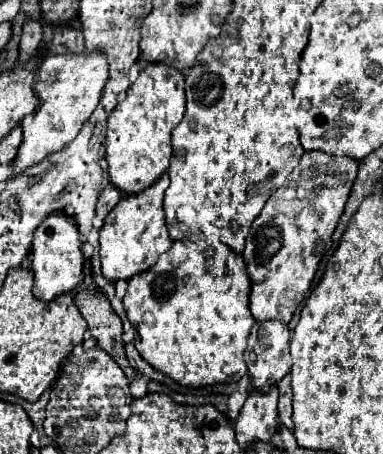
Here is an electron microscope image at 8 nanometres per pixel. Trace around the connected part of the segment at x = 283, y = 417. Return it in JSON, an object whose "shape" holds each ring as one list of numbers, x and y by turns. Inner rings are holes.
{"shape":[[286,375,280,383,278,383,278,391,280,391,280,401,278,401,278,421,282,427,292,429,292,389,290,389,290,375]]}

